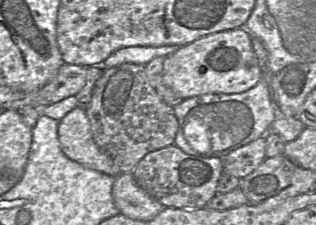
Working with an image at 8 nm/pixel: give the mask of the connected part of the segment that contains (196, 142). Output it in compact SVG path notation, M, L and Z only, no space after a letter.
M266 81L238 94L205 94L182 100L174 107L178 131L174 145L188 155L222 158L228 153L264 137L279 116Z

